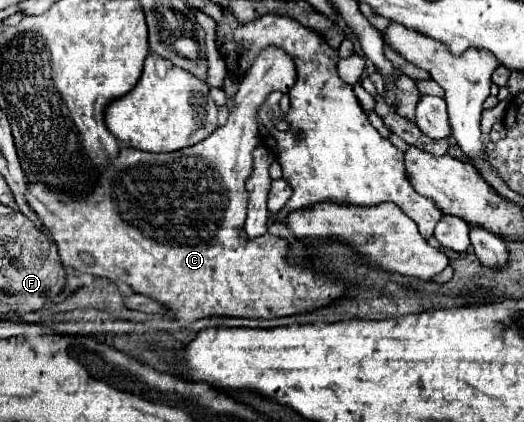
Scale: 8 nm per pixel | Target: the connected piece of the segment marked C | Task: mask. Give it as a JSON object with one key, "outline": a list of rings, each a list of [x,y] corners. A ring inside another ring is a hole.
{"outline":[[[270,45],[254,59],[252,69],[248,69],[242,77],[226,125],[216,127],[216,131],[212,131],[212,135],[204,141],[172,153],[148,153],[122,147],[120,155],[102,171],[96,189],[88,197],[70,197],[56,191],[52,193],[44,185],[28,185],[26,199],[54,237],[58,253],[62,251],[62,263],[82,273],[124,281],[136,293],[150,295],[152,299],[164,303],[172,311],[172,317],[180,321],[194,321],[210,315],[272,319],[308,313],[338,299],[344,291],[340,281],[320,277],[302,265],[286,263],[288,241],[270,233],[250,241],[244,237],[248,199],[244,183],[254,169],[252,151],[260,143],[256,117],[270,93],[286,93],[294,81],[294,61],[284,49]],[[300,283],[308,287],[308,295],[304,299],[294,297],[294,287]]]}

